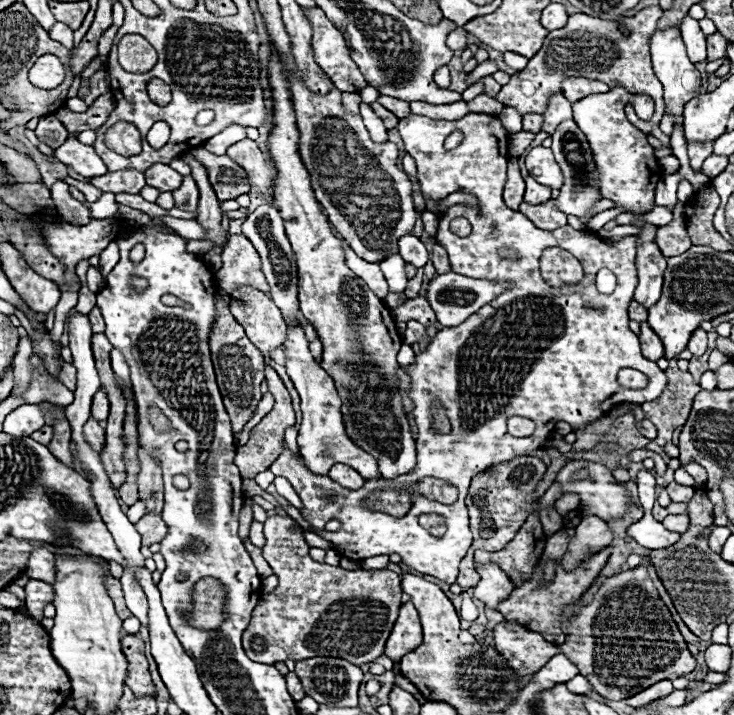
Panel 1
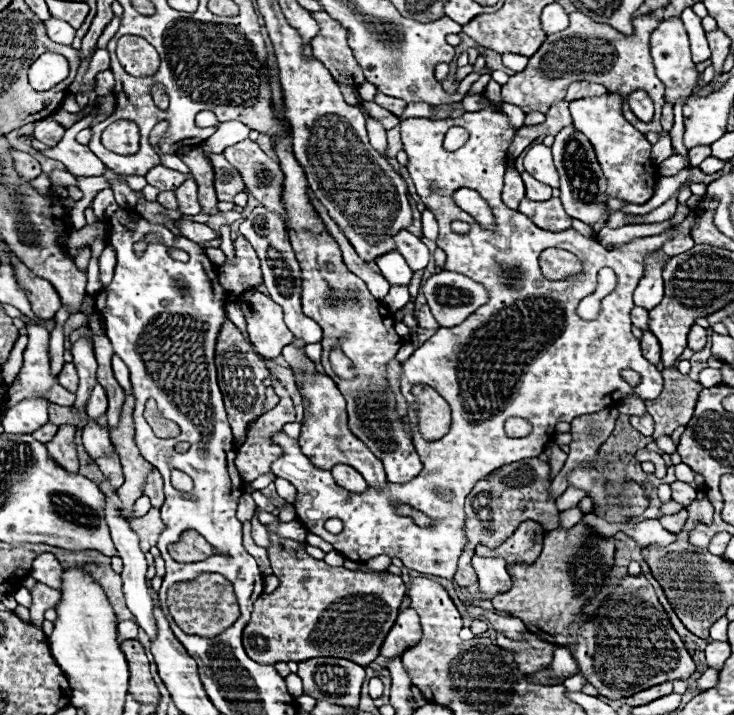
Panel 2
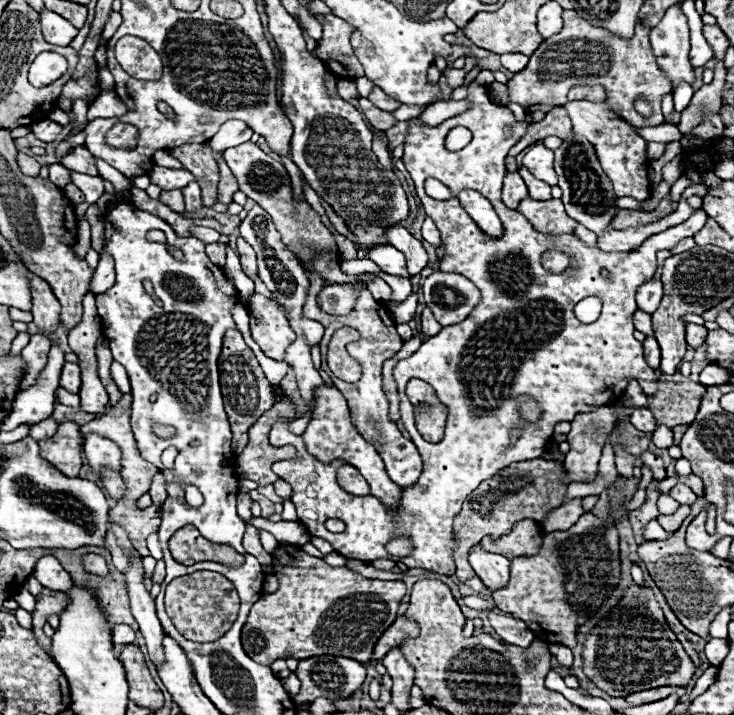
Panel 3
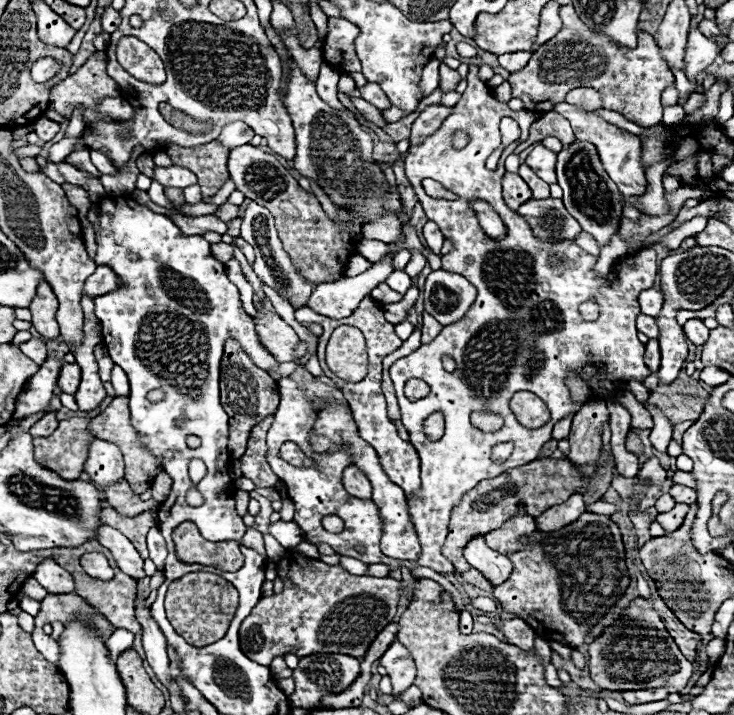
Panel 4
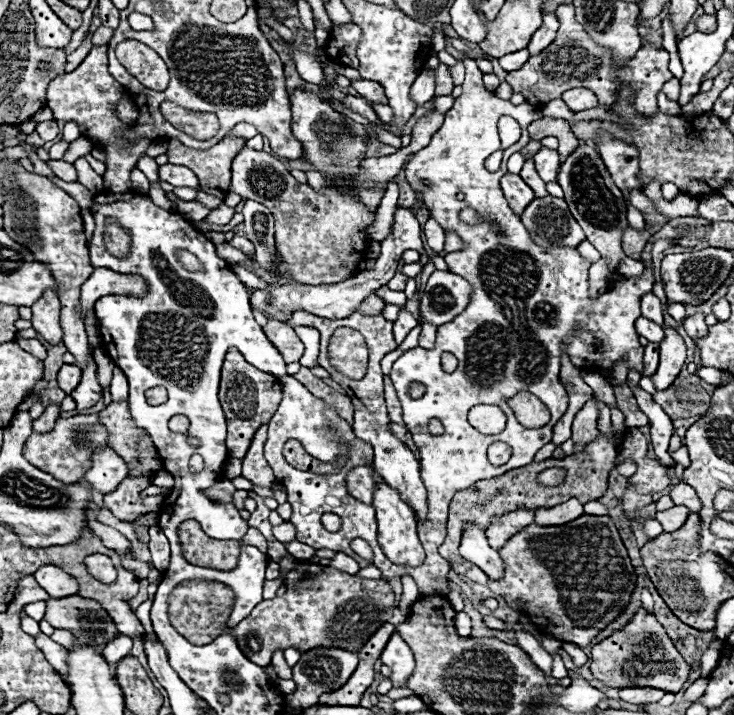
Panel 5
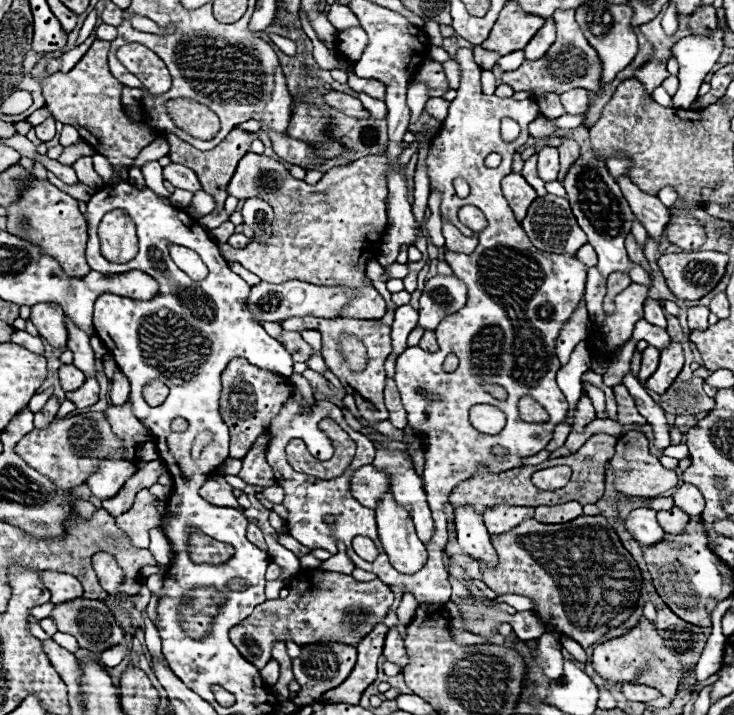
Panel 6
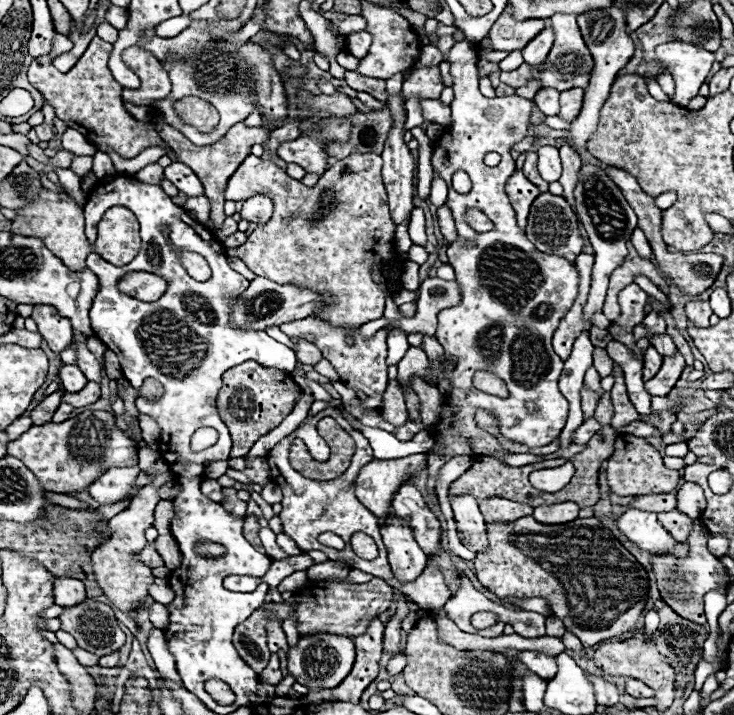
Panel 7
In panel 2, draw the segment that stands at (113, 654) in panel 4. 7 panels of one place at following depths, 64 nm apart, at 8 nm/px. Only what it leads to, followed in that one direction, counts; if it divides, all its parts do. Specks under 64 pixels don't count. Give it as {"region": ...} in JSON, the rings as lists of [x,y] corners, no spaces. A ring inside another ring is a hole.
{"region":[[[126,620],[126,622],[118,624],[118,642],[124,640],[124,638],[132,640],[132,638],[136,638],[136,634],[138,634],[138,624],[136,622]]]}

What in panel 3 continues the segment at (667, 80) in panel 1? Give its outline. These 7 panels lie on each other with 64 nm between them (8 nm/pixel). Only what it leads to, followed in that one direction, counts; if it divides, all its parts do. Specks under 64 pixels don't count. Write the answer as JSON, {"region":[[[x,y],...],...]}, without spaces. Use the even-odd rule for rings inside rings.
{"region":[[[672,4],[660,24],[652,28],[650,42],[660,68],[668,74],[674,88],[684,80],[694,82],[694,70],[688,60],[688,20],[678,4]]]}

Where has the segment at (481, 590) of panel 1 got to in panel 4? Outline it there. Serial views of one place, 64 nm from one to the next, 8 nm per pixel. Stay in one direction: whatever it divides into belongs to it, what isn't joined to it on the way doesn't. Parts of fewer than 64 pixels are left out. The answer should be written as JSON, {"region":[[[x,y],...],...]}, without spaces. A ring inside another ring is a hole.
{"region":[[[474,536],[474,540],[466,544],[464,558],[470,566],[478,568],[494,586],[502,584],[510,574],[510,560],[504,554],[488,548],[482,536]]]}

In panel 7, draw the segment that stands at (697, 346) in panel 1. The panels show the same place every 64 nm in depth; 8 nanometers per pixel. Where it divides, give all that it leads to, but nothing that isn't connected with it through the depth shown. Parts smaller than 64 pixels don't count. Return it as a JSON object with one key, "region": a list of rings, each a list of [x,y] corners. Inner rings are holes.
{"region":[[[690,300],[686,304],[686,314],[694,324],[708,326],[708,318],[712,314],[712,308],[710,308],[710,304],[706,300]]]}

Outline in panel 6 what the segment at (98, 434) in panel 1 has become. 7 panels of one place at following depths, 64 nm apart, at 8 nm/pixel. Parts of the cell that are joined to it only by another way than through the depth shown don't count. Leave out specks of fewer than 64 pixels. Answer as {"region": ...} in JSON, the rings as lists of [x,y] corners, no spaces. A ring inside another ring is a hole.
{"region":[[[100,460],[98,470],[88,478],[88,486],[94,496],[100,500],[108,500],[122,490],[122,484],[136,474],[136,466],[126,460]]]}

